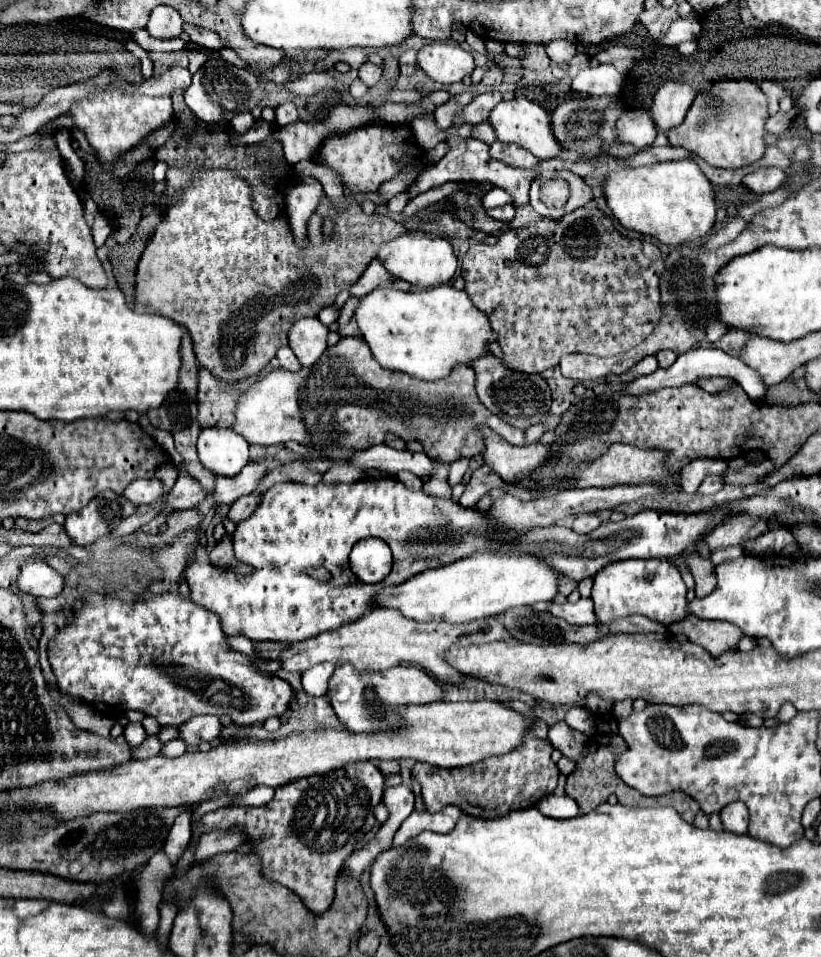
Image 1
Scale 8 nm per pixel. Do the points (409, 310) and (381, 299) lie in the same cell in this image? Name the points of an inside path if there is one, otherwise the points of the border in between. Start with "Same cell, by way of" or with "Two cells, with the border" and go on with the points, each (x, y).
Same cell, by way of (381, 300)

